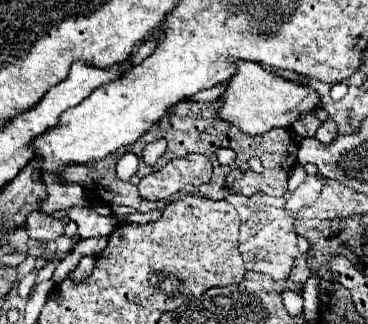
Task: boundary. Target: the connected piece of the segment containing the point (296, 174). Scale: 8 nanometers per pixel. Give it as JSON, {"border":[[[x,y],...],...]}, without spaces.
{"border":[[[297,163],[292,169],[289,180],[288,180],[288,190],[295,190],[307,177],[307,172],[304,167]]]}

